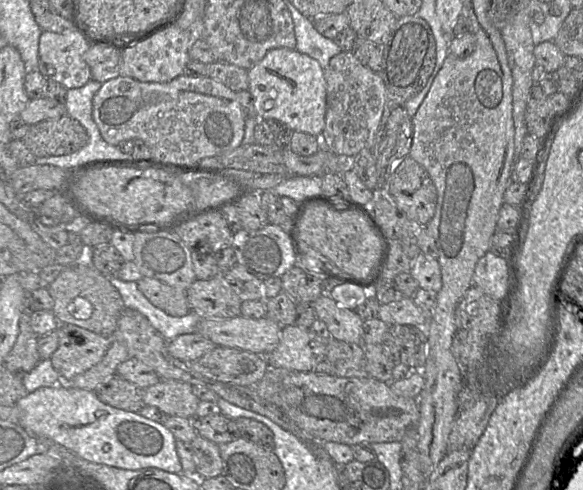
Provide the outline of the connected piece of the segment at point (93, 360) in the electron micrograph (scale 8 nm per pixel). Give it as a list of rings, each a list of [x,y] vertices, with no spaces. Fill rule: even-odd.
[[[75,325],[56,329],[59,345],[50,357],[51,364],[63,382],[70,381],[101,361],[111,339]]]

